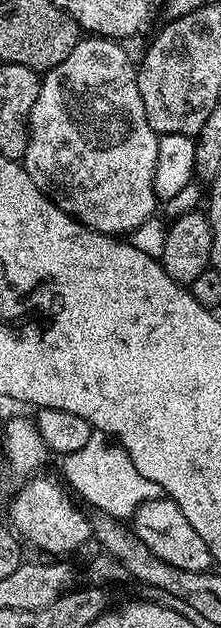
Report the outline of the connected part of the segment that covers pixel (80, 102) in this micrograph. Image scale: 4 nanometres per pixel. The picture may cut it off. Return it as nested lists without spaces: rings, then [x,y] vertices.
[[[101,37],[79,38],[76,49],[72,49],[72,53],[68,53],[68,57],[64,57],[64,61],[60,61],[60,65],[56,65],[52,70],[41,76],[40,93],[36,97],[36,105],[32,105],[32,113],[30,114],[28,149],[20,160],[22,166],[26,168],[28,177],[32,177],[32,181],[36,181],[38,188],[56,206],[81,221],[85,227],[91,227],[93,231],[115,237],[129,236],[131,231],[135,231],[137,227],[144,225],[144,221],[155,218],[154,206],[159,206],[160,203],[158,196],[154,194],[154,178],[156,177],[156,159],[160,136],[157,131],[152,129],[152,125],[144,113],[144,101],[140,97],[140,89],[138,88],[135,60],[130,60],[129,53],[122,47],[125,46],[121,42],[112,39]]]

